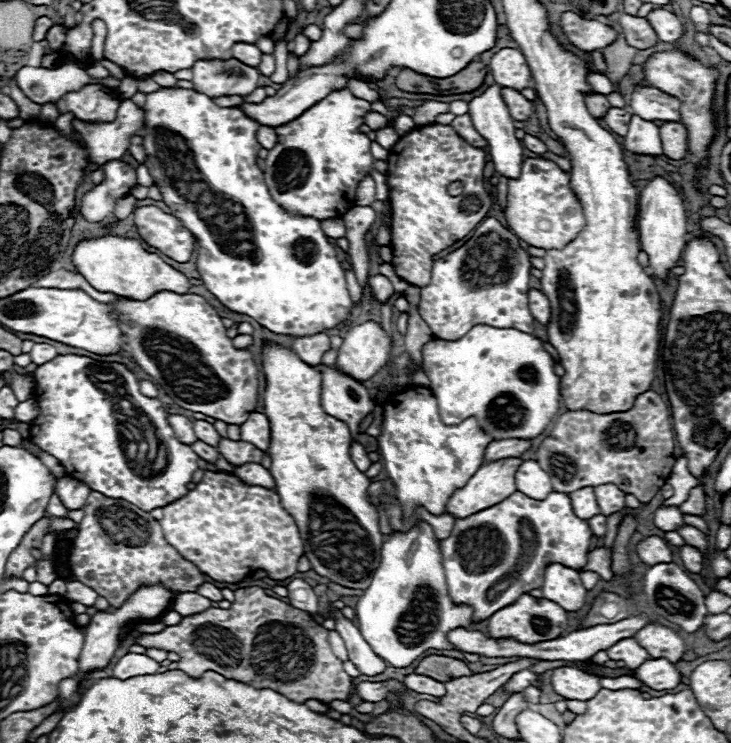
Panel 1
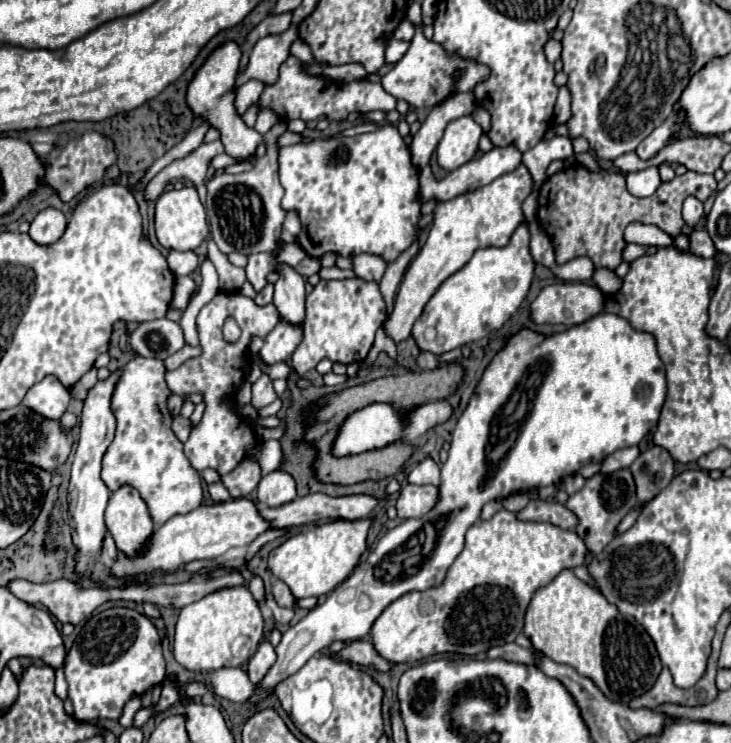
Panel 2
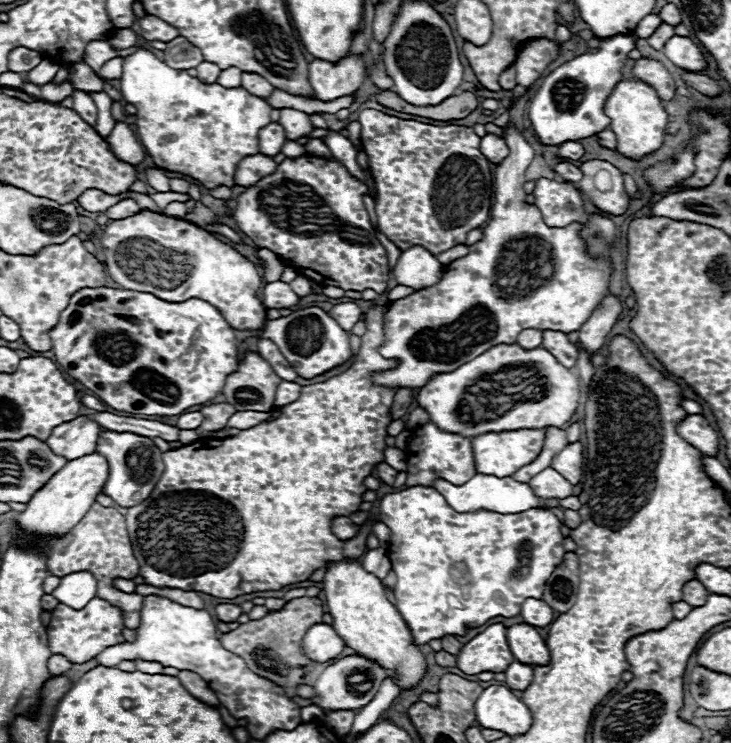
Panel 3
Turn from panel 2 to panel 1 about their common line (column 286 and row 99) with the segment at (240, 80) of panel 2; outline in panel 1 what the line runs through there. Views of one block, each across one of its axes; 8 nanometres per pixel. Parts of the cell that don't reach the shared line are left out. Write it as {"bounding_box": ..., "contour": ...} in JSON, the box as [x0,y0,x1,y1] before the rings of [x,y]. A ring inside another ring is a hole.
{"bounding_box":[16,64,90,102],"contour":[[[64,64],[60,68],[32,68],[24,66],[16,74],[18,88],[32,102],[58,102],[66,92],[80,90],[84,84],[90,84],[90,78],[84,70],[74,64]]]}

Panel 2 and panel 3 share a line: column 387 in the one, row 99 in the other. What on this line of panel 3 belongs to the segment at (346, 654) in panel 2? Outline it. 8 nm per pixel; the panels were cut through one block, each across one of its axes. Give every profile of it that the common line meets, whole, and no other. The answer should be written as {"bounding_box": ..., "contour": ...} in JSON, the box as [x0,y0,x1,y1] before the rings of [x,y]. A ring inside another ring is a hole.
{"bounding_box":[632,58,674,102],"contour":[[[640,58],[640,60],[636,60],[636,64],[632,68],[632,74],[634,74],[636,80],[652,86],[662,102],[672,100],[672,96],[674,96],[674,80],[670,78],[668,70],[660,62]]]}

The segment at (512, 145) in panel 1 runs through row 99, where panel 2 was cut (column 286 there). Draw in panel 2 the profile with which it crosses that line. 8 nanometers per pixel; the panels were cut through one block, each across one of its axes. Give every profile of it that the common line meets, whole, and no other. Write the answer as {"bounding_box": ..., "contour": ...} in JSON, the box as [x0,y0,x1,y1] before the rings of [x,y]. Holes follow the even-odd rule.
{"bounding_box":[258,472,296,506],"contour":[[[270,472],[258,484],[258,502],[266,506],[282,506],[296,498],[296,484],[286,472]]]}

